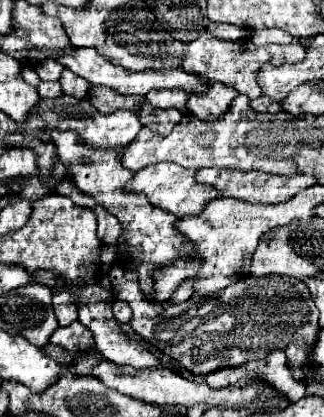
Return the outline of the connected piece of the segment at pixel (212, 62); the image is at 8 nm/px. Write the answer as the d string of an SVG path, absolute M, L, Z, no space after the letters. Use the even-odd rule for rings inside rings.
M210 31L202 33L196 41L186 45L186 61L182 63L182 69L188 73L196 73L202 75L206 79L224 83L226 87L236 89L238 93L250 97L250 99L258 99L262 95L262 89L258 85L258 73L264 65L284 65L284 63L296 63L302 61L302 57L306 57L306 49L302 47L300 41L294 41L290 45L264 45L264 47L256 47L252 41L222 41L216 39Z

